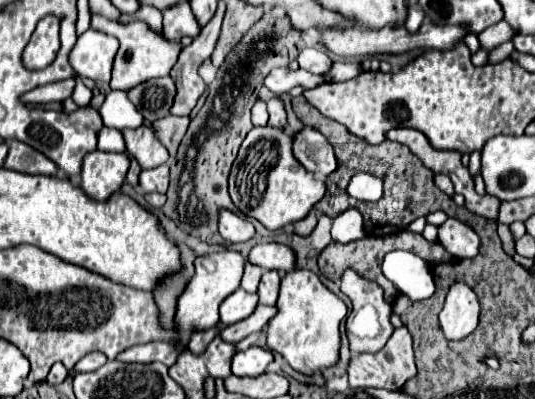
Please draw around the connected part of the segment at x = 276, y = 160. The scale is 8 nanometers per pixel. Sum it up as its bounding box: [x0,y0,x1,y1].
[229,126,325,232]

